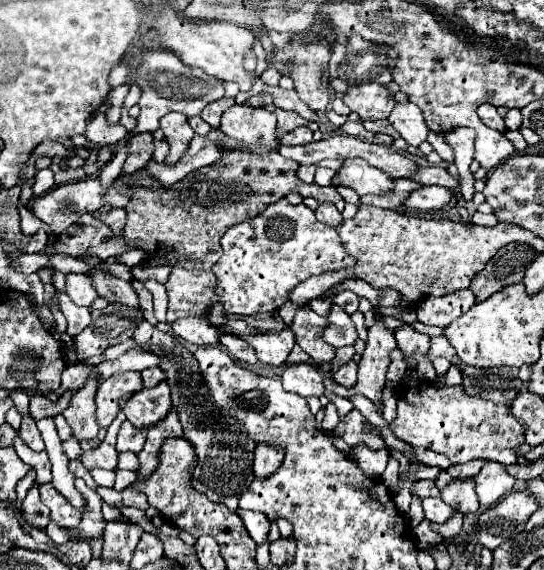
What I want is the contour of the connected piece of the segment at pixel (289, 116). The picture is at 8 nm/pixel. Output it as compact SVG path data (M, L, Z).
M267 107L269 111L273 111L275 113L275 117L277 117L277 129L281 131L281 133L289 133L289 131L293 131L295 127L299 127L299 125L307 125L309 123L309 119L303 119L299 113L295 113L295 111L285 111L285 109L279 109L279 107Z

